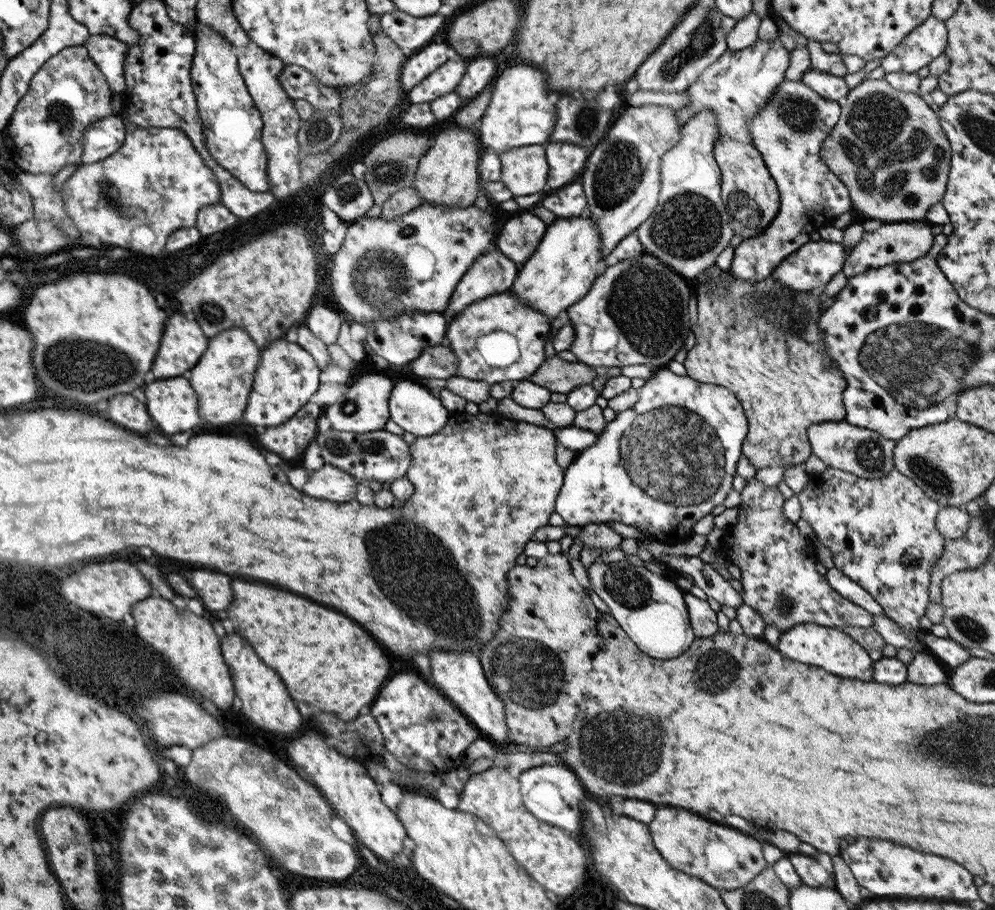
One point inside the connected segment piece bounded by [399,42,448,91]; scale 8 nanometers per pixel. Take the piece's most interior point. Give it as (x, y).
(418, 66)

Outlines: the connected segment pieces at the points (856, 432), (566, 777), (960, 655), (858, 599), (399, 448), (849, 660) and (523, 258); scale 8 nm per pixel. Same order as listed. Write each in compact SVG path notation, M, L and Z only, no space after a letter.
M844 420L811 424L807 428L807 435L811 454L818 456L830 468L848 471L872 480L886 476L895 468L893 450L897 441L890 440L873 430L854 426Z
M543 763L522 772L519 781L524 806L536 818L552 826L560 827L566 833L580 836L584 811L581 800L585 797L586 790L570 768L563 767L560 764L550 765Z
M927 632L920 641L921 645L926 648L927 653L931 654L939 662L954 668L972 658L969 650L950 637L936 637L931 632Z
M836 567L827 569L825 576L829 586L836 590L840 597L844 597L857 606L863 607L872 615L886 616L886 613L882 611L882 604L878 603L878 600L864 590L860 583L853 582L852 579L848 578L842 570L838 570Z
M329 429L317 433L314 438L318 445L320 456L325 464L331 464L348 474L359 482L392 482L407 474L410 468L411 456L409 445L402 436L392 434L385 430L375 430L367 433L347 433Z
M804 623L781 633L779 641L777 650L786 658L820 667L842 678L860 679L864 682L872 680L873 662L869 653L840 628Z
M524 211L504 224L496 246L520 269L542 242L547 226L537 215Z

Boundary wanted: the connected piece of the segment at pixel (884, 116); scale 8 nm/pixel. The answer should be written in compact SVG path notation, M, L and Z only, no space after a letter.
M869 78L848 91L841 103L839 122L824 140L820 158L849 190L856 220L910 223L925 221L928 209L941 202L948 186L951 145L936 112L919 93L896 90L885 78Z

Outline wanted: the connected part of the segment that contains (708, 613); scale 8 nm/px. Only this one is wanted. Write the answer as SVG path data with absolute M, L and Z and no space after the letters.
M686 592L685 604L688 610L690 626L698 638L711 637L718 631L717 613L712 610L706 600L700 600L691 593Z

